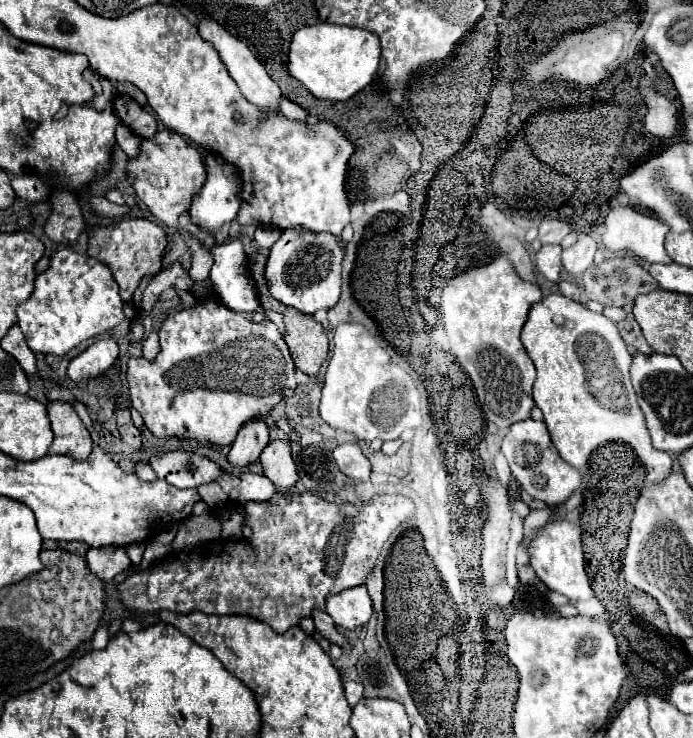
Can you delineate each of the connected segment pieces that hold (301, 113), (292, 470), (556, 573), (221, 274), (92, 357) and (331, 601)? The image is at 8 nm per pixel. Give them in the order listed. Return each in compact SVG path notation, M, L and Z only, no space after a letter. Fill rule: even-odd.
M283 98L283 100L281 100L281 114L283 114L285 118L289 118L289 120L309 124L309 114L307 114L301 106L293 104L293 102L291 102L291 100L287 100L287 98Z
M275 440L271 444L267 444L267 448L261 452L259 458L265 476L281 490L281 492L291 492L291 488L295 488L299 474L297 474L297 466L291 458L291 450L289 444L283 440Z
M567 522L567 524L545 524L545 528L531 542L529 554L531 554L531 566L535 568L539 580L549 590L567 596L571 602L595 598L591 582L589 582L589 578L585 574L583 544L581 544L581 530L579 530L579 526L575 526L571 522Z
M213 246L211 252L215 258L211 280L221 302L235 312L255 312L259 308L259 298L249 276L245 250Z
M115 338L97 340L87 350L83 350L77 358L71 360L67 368L67 376L71 380L81 380L81 382L89 378L97 378L117 360L117 354L119 354L119 348Z
M365 586L347 588L345 592L327 596L325 604L327 604L327 614L333 618L333 622L347 630L367 624L373 612L373 602Z

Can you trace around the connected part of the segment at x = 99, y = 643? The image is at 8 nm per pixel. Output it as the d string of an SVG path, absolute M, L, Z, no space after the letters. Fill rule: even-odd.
M101 626L97 628L95 636L93 636L93 642L91 642L91 650L103 650L107 646L109 638L107 638L107 626Z

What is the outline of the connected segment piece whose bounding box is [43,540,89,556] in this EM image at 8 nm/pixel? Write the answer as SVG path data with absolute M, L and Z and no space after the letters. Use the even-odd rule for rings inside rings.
M47 540L43 546L45 548L63 548L63 550L69 550L77 556L85 556L89 552L89 546L85 542L51 542L51 540Z

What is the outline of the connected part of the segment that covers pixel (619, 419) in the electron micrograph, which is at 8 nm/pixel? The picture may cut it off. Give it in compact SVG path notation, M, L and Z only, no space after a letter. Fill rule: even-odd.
M561 294L545 296L531 306L529 318L521 332L521 342L537 368L537 380L533 384L533 400L543 412L547 430L561 458L587 476L587 462L591 454L607 442L627 442L633 450L633 442L651 442L645 428L645 418L637 406L637 396L629 382L631 354L617 330L617 326L603 314L595 314L581 302L569 300Z

